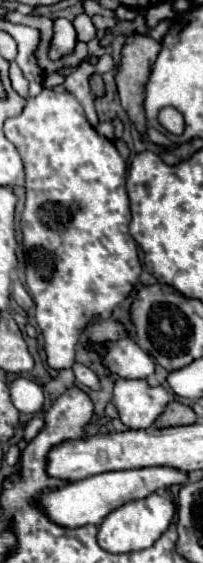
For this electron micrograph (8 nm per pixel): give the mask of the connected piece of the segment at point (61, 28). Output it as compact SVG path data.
M57 18L55 20L55 38L53 38L53 48L49 52L49 56L55 60L63 54L69 54L73 50L77 42L77 36L75 36L75 28L69 20L65 18Z

